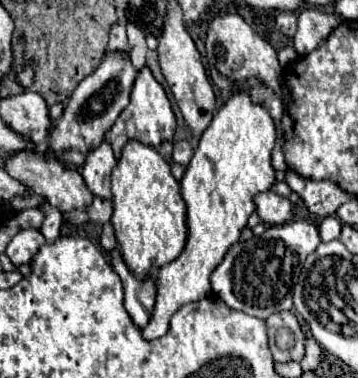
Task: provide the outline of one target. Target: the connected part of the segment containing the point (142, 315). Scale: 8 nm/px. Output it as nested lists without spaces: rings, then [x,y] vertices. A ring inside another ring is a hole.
[[[118,250],[112,252],[112,268],[120,276],[124,286],[124,306],[132,322],[142,330],[144,324],[148,324],[148,312],[152,312],[152,304],[156,304],[156,286],[150,278],[138,280],[128,270]]]

